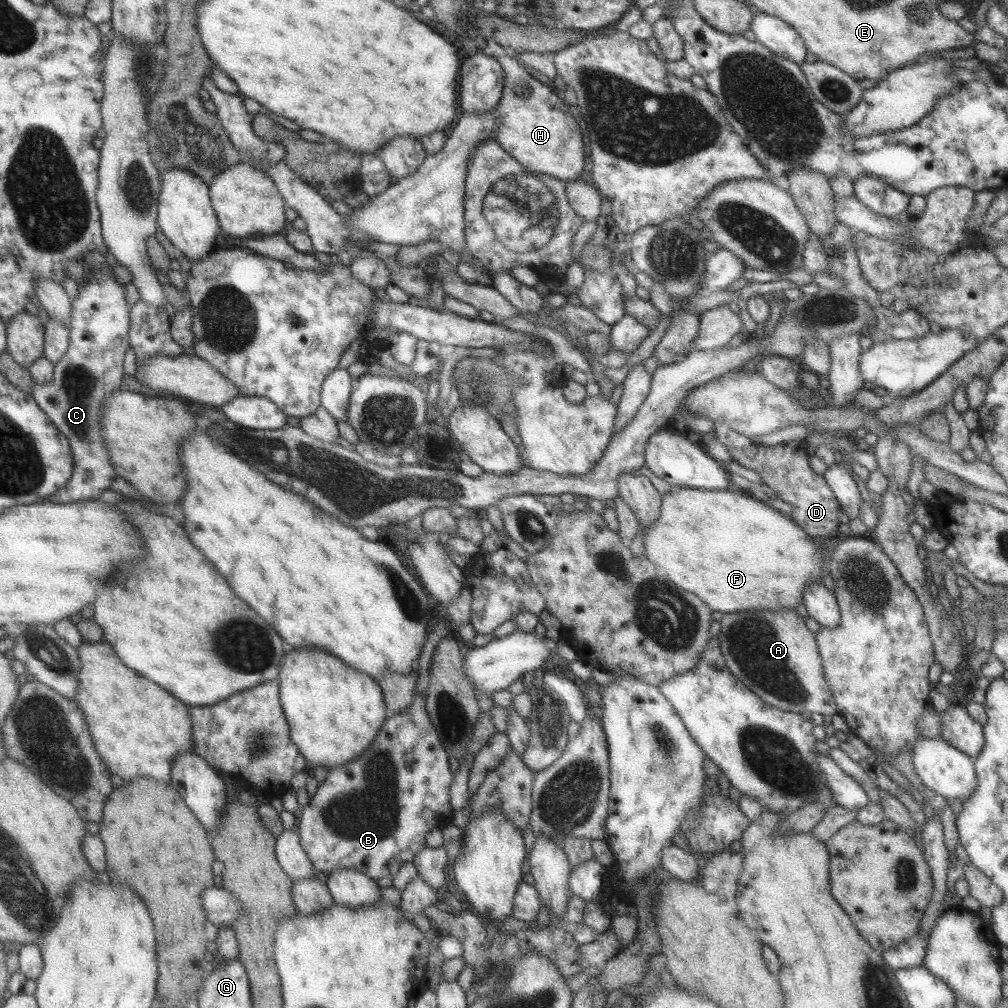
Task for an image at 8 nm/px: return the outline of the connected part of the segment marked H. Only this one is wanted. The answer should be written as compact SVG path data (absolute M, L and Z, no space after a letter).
M499 54L496 60L504 73L504 85L494 109L498 127L492 138L527 171L565 183L578 179L585 160L583 142L562 94L527 74L515 58Z

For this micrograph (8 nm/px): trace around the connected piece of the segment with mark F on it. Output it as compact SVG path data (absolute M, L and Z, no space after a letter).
M677 487L670 489L668 493L662 494L662 503L660 506L660 512L657 520L654 520L651 524L644 526L641 529L642 544L644 554L647 560L650 560L653 564L656 564L670 582L683 590L695 594L697 598L701 598L711 610L715 612L739 612L739 611L779 611L784 608L793 609L802 603L802 596L806 584L810 584L812 580L818 580L818 584L821 583L821 573L823 568L827 567L827 564L823 561L823 554L821 550L818 550L816 540L809 537L797 523L794 523L787 517L786 514L782 514L779 511L773 509L768 502L760 495L755 496L754 492L737 492L727 490L697 490L695 488L683 488Z

